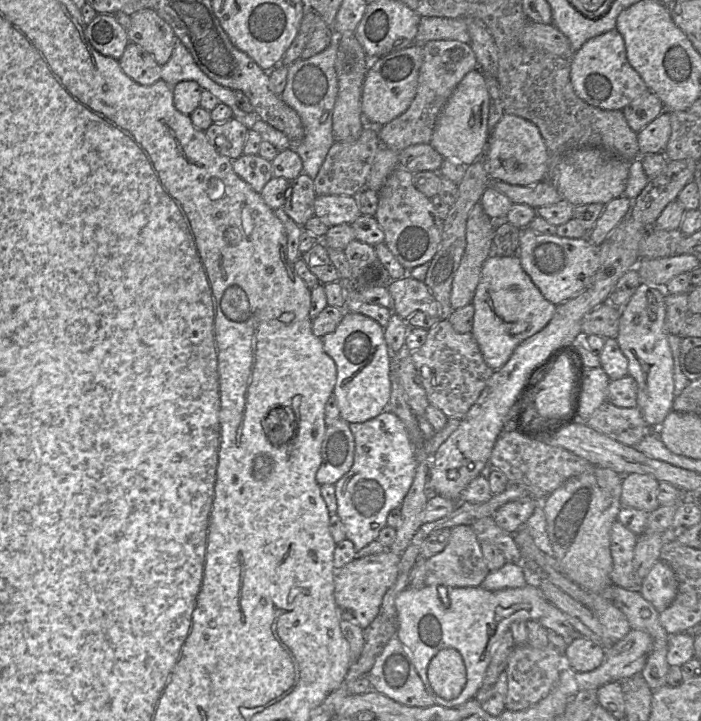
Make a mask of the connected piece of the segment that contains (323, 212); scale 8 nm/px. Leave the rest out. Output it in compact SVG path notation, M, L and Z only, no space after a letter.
M342 195L317 196L314 201L314 216L329 226L351 224L361 212L356 197Z

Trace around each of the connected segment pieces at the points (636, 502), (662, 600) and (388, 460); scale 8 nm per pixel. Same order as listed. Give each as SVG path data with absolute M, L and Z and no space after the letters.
M650 474L625 475L622 480L621 504L651 513L660 506L658 489L659 481Z
M658 560L641 581L640 593L659 612L666 609L677 595L677 579L672 568Z
M389 410L362 423L349 423L349 427L355 440L354 462L349 472L335 483L336 513L344 525L346 538L352 541L356 551L359 551L377 540L381 529L387 526L389 512L401 507L413 483L417 459L405 425Z

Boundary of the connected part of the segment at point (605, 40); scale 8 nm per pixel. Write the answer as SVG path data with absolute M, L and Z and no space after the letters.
M610 30L586 41L570 59L570 80L576 95L587 104L603 110L622 110L650 91L629 64L622 35Z

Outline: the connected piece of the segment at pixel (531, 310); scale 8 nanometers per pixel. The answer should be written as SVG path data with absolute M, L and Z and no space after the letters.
M490 255L484 262L480 280L472 300L474 317L471 334L476 340L485 363L494 371L503 367L513 351L527 338L542 330L552 319L556 305L549 302L523 270L518 255Z

